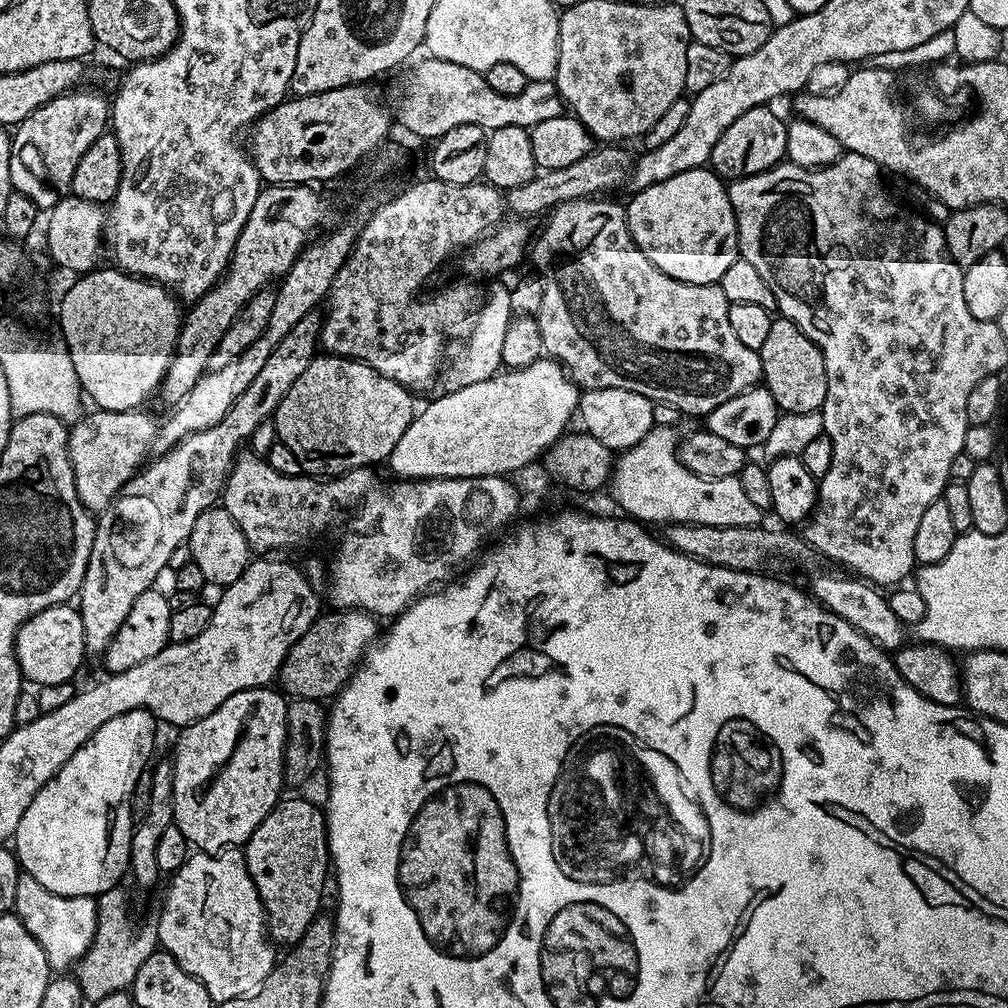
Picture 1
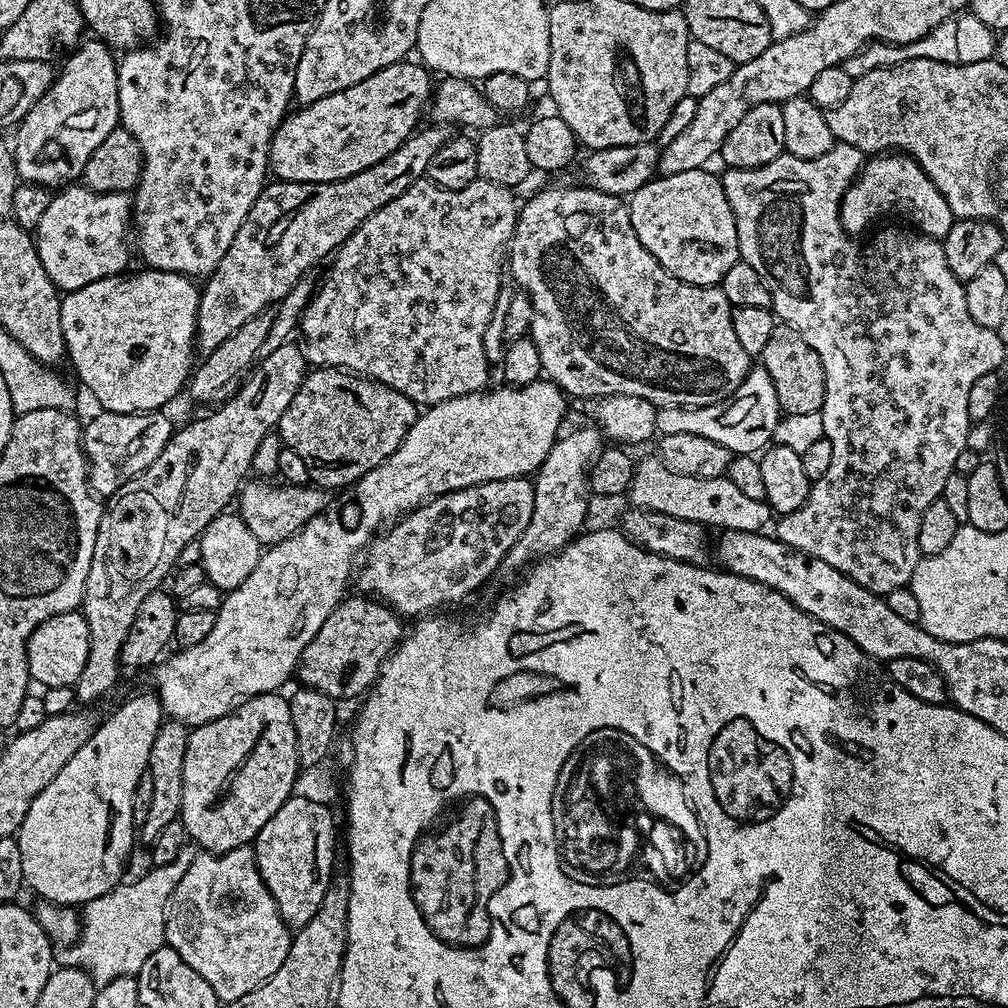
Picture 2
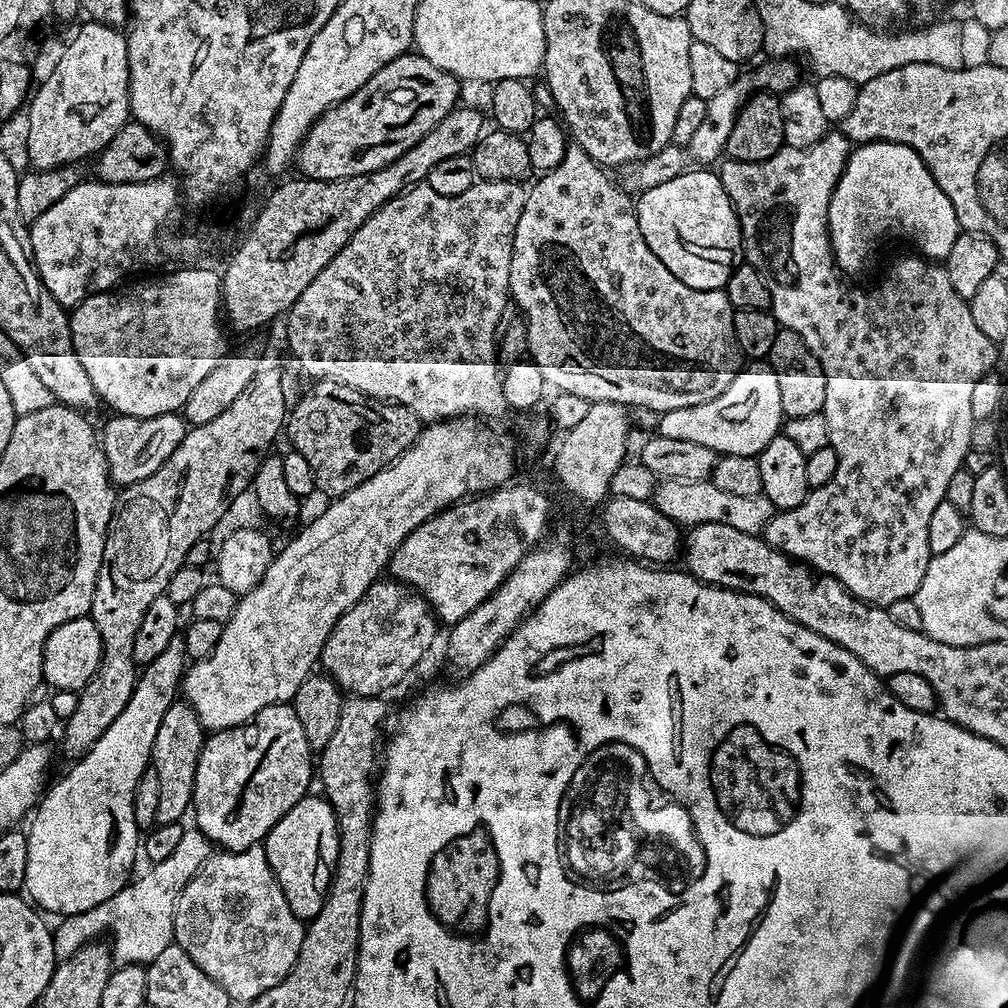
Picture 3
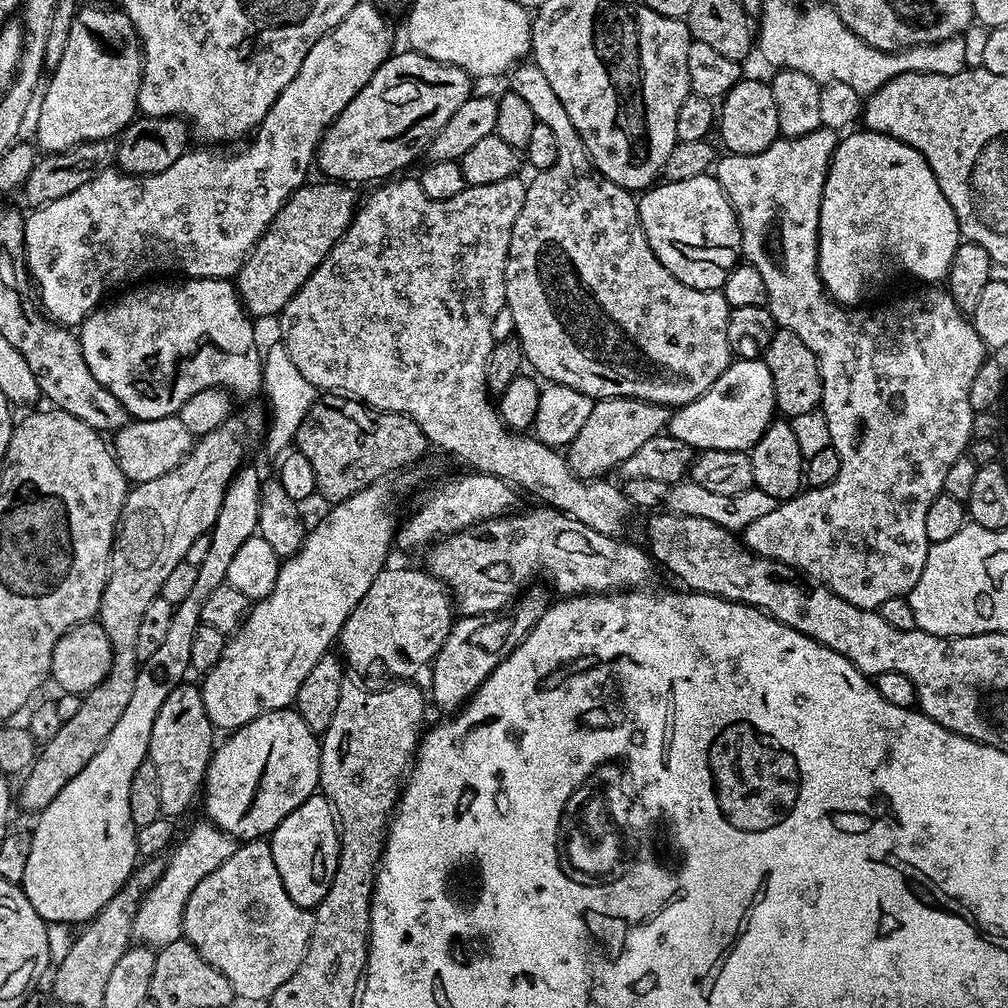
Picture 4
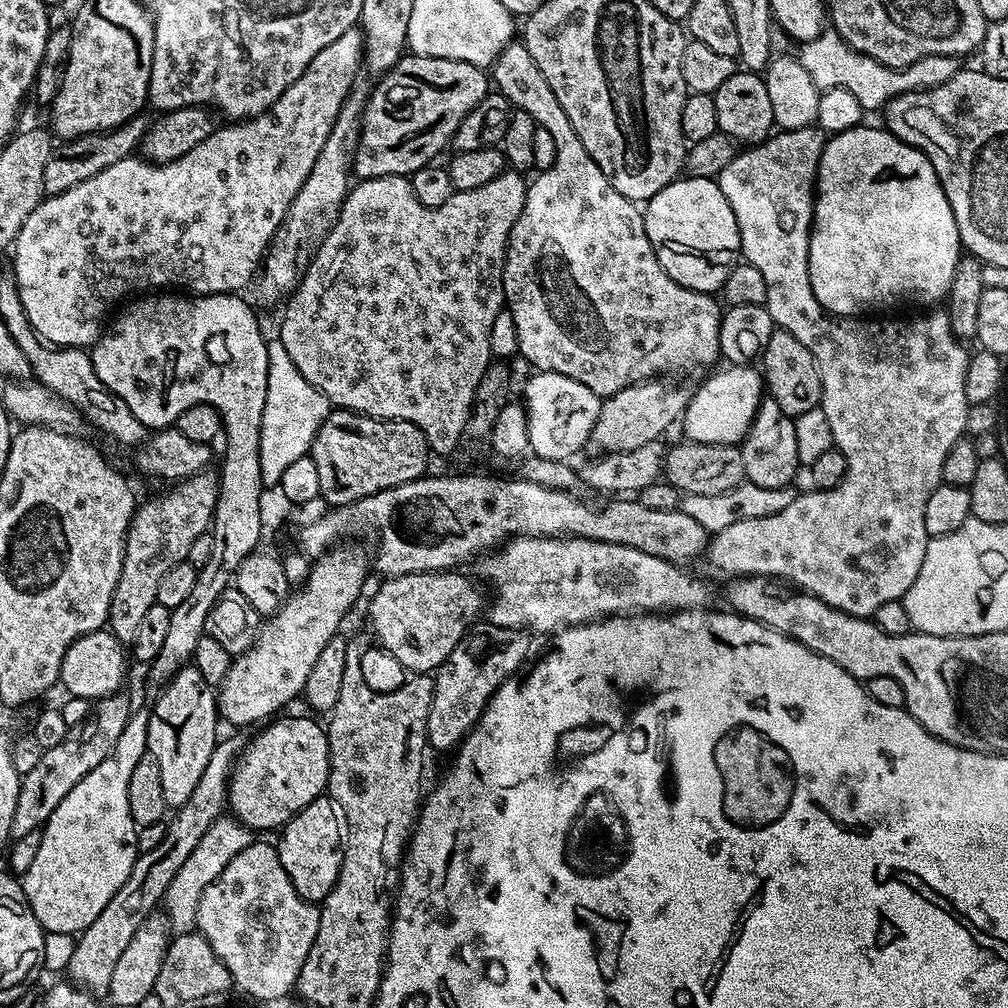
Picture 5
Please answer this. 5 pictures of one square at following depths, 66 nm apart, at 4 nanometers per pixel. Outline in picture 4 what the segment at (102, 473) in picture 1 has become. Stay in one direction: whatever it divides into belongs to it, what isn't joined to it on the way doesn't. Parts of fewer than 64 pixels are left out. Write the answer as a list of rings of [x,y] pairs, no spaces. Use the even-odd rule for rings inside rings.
[[[165,414],[153,420],[137,420],[124,425],[114,436],[116,461],[122,474],[132,484],[150,482],[150,478],[162,478],[162,474],[170,474],[188,456],[194,443],[194,437],[186,426],[182,426],[179,415]]]

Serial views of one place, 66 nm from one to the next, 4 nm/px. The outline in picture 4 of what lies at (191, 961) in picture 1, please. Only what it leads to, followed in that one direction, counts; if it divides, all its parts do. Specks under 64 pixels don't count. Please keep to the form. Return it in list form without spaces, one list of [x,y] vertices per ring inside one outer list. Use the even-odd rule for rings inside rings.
[[[267,839],[249,840],[241,843],[218,870],[210,870],[194,891],[190,898],[186,898],[186,910],[182,914],[182,926],[184,927],[183,939],[189,940],[230,982],[233,993],[244,1000],[267,1001],[302,966],[302,958],[308,949],[310,934],[312,933],[313,913],[309,909],[298,906],[286,894],[286,886],[282,886],[282,878],[278,878],[278,866],[274,866],[274,854],[271,843]]]

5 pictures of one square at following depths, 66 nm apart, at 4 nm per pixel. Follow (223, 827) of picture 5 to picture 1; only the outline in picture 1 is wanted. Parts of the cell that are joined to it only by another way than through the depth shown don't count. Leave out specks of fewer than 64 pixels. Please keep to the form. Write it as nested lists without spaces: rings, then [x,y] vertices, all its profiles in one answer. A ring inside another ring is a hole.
[[[117,886],[95,897],[94,938],[74,969],[74,979],[79,982],[85,1001],[88,1002],[131,989],[138,970],[142,970],[142,962],[146,962],[146,958],[150,958],[150,954],[158,948],[155,923],[136,924],[132,908],[128,905],[128,896],[122,889],[123,887]]]

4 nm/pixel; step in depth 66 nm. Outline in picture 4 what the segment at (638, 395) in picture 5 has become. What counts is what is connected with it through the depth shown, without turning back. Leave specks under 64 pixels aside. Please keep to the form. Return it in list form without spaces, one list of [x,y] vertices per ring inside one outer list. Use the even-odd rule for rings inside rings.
[[[609,396],[606,400],[596,400],[590,416],[582,425],[577,436],[566,448],[566,459],[577,476],[585,478],[604,478],[608,471],[619,469],[620,465],[638,450],[638,446],[650,442],[650,438],[661,435],[667,429],[670,412],[665,405],[651,404],[649,400],[632,400],[628,396]]]

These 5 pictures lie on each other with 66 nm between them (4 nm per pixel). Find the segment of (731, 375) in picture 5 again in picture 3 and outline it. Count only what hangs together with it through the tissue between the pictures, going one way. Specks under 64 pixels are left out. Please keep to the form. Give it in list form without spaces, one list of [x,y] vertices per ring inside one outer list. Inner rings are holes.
[[[748,367],[737,372],[730,386],[726,386],[718,398],[698,406],[682,406],[659,413],[659,435],[683,438],[685,442],[699,442],[725,456],[742,454],[759,457],[760,451],[781,431],[785,414],[782,410],[782,394],[778,394],[778,378],[772,373],[771,367]]]

